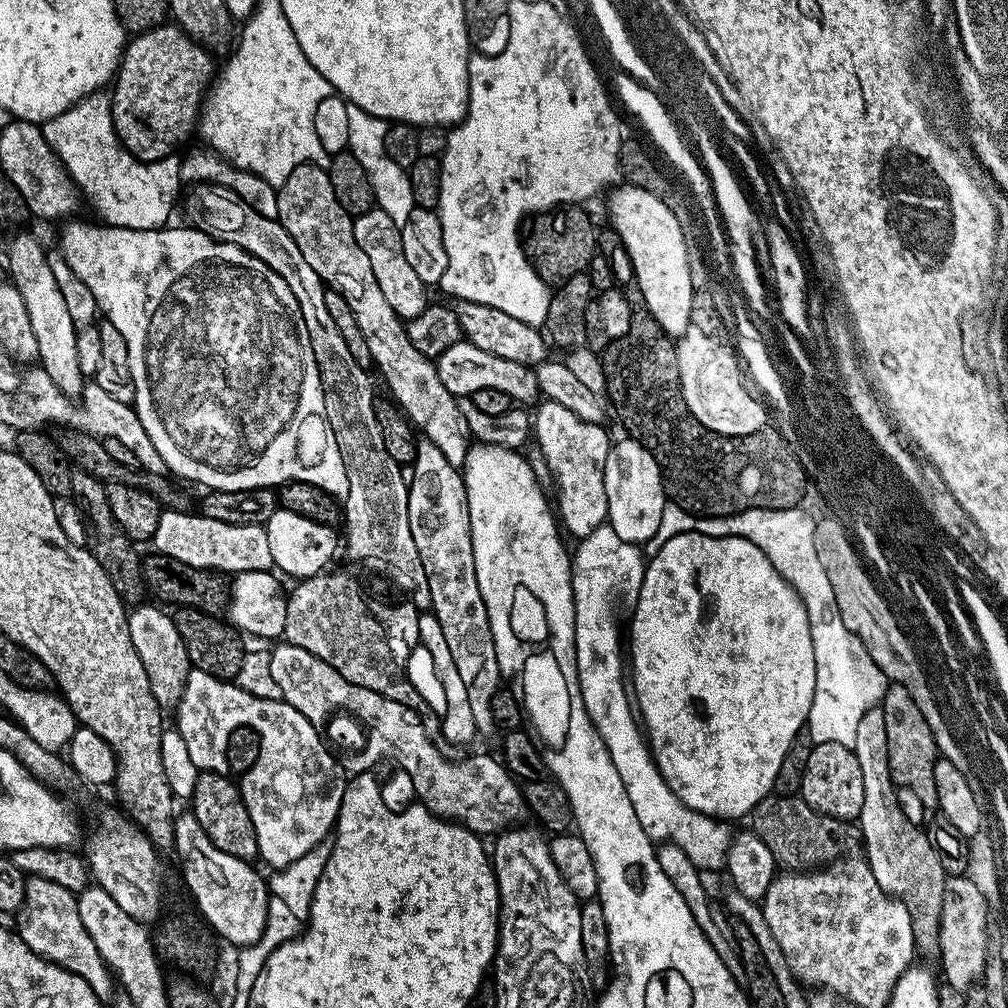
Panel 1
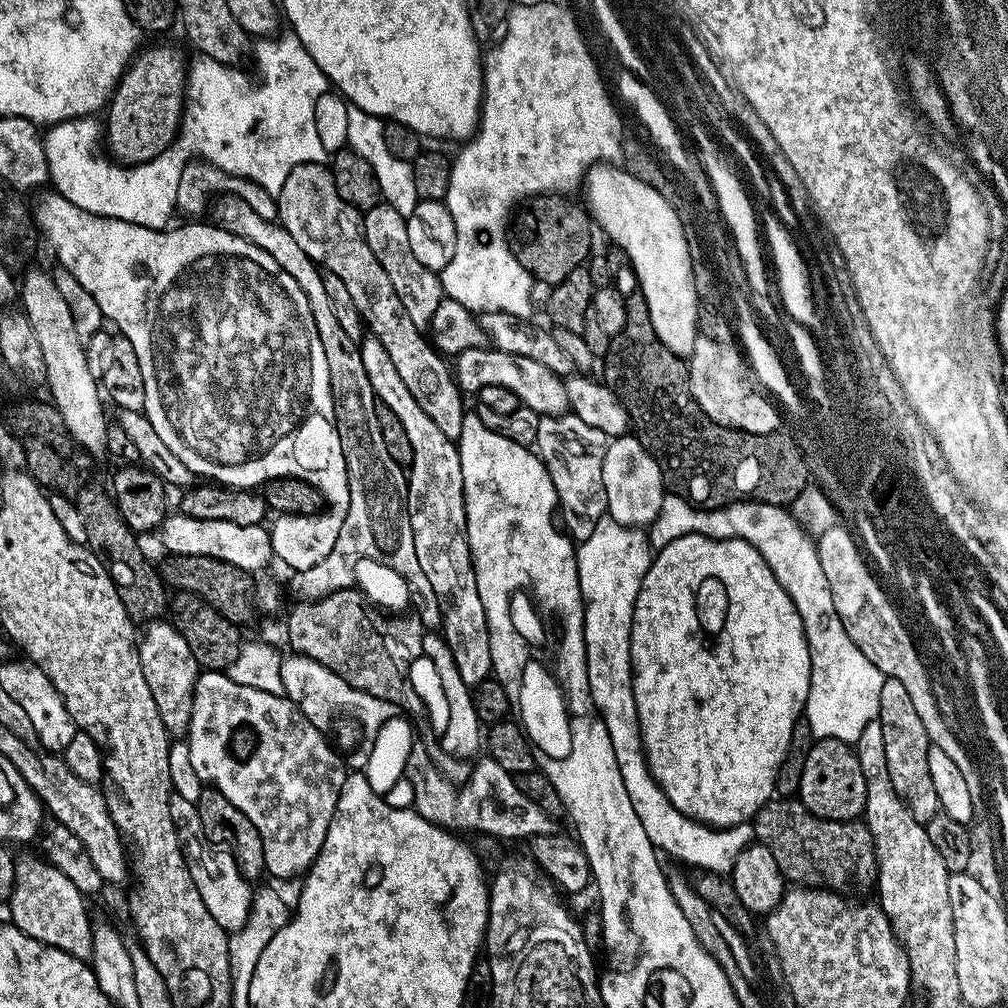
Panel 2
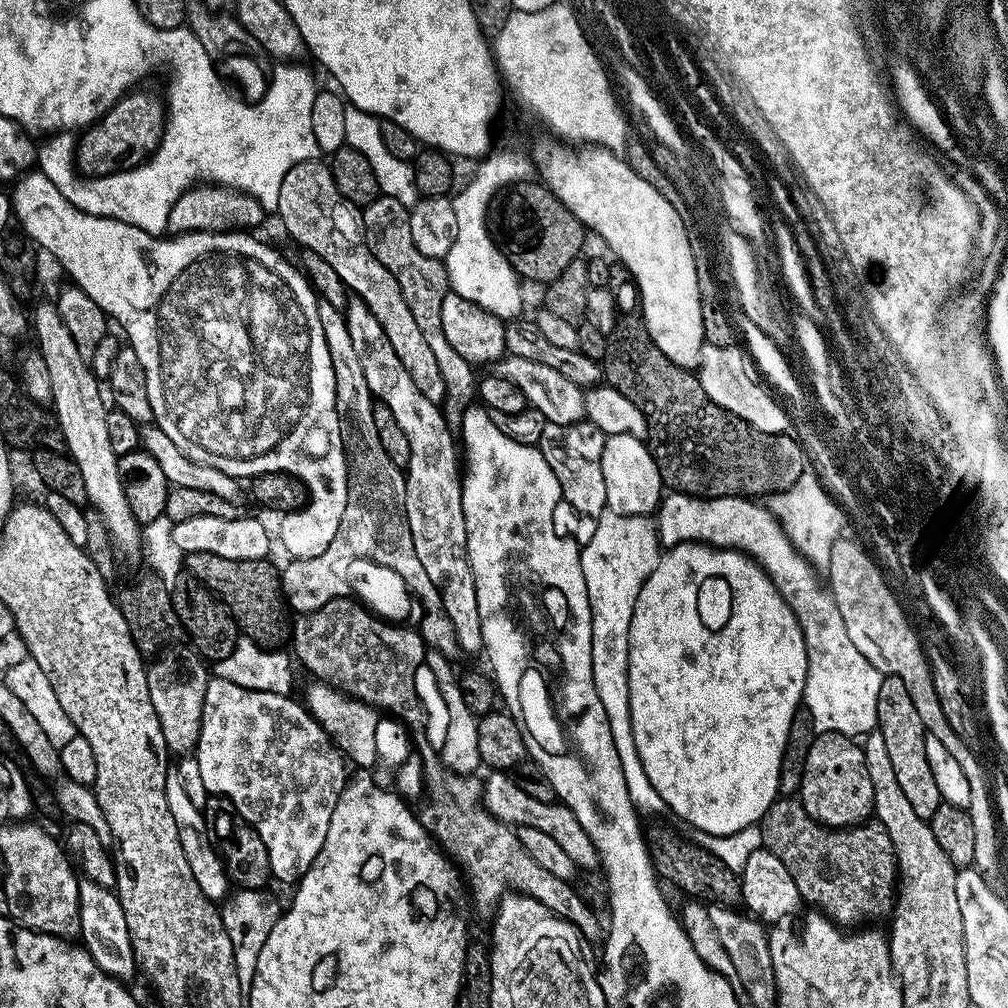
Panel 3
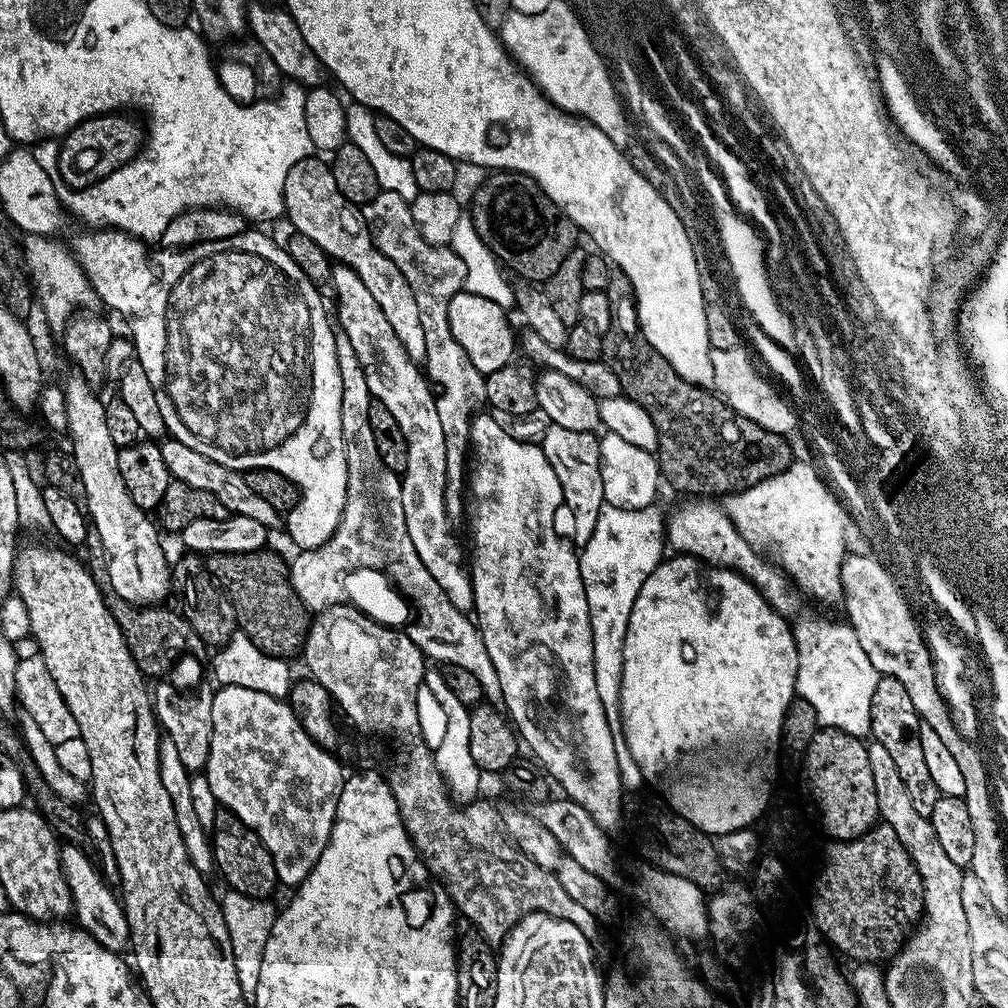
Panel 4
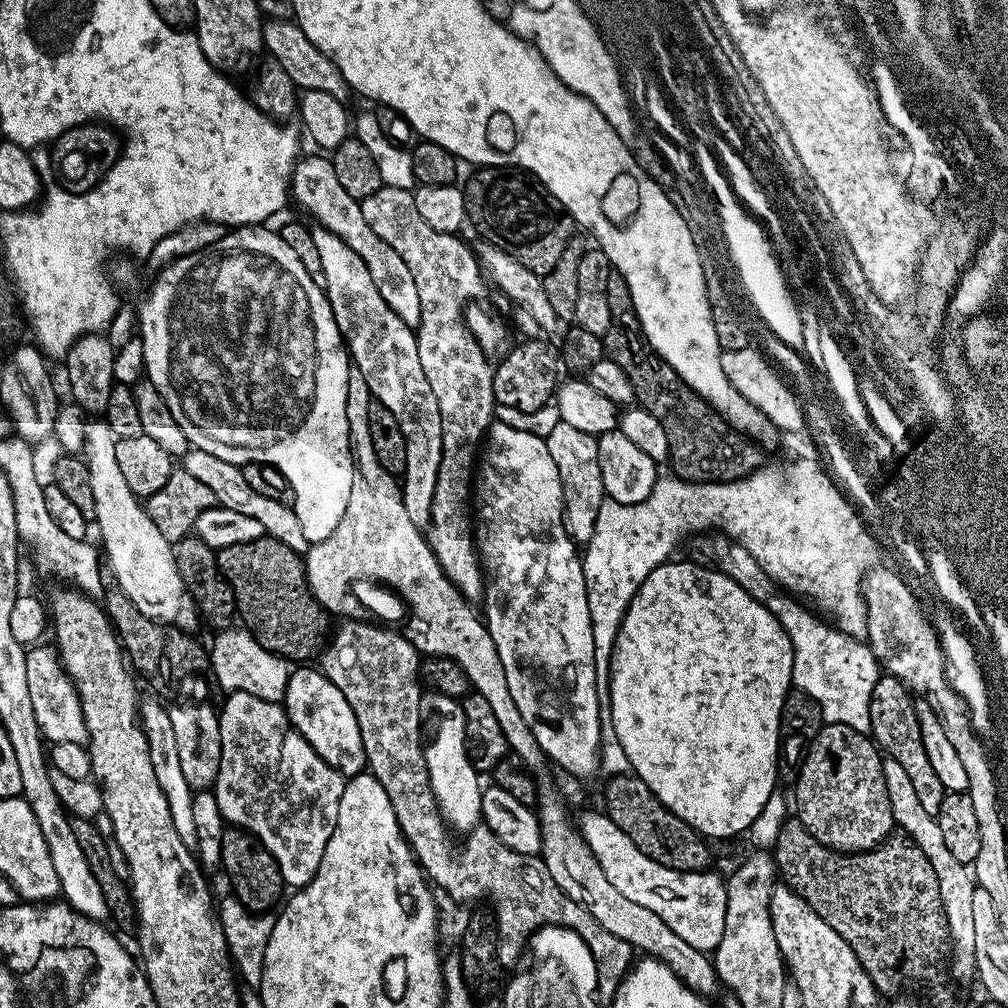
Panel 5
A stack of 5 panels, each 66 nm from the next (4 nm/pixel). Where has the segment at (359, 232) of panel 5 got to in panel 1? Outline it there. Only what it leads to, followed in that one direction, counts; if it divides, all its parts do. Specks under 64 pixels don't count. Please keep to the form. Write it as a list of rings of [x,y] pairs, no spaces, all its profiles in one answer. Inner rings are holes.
[[[311,162],[298,166],[277,191],[276,201],[280,224],[294,238],[311,269],[329,289],[342,290],[350,310],[356,315],[375,371],[384,375],[395,403],[419,431],[420,428],[424,431],[423,439],[434,442],[434,446],[442,450],[446,462],[463,465],[470,447],[466,419],[459,413],[456,397],[442,386],[435,363],[414,348],[407,336],[405,321],[392,309],[390,302],[386,302],[386,294],[382,294],[382,286],[378,286],[378,278],[374,278],[374,270],[370,270],[370,258],[366,258],[354,238],[354,217],[334,195],[328,168]]]

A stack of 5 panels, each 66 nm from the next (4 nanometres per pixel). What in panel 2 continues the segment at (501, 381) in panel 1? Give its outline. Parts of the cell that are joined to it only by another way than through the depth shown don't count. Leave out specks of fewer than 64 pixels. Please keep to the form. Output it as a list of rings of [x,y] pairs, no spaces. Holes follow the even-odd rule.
[[[493,346],[468,349],[457,355],[454,360],[454,379],[457,388],[464,394],[469,394],[468,392],[479,394],[482,386],[506,386],[506,390],[512,391],[523,407],[536,412],[541,418],[559,416],[569,411],[561,377],[531,358],[500,352]]]

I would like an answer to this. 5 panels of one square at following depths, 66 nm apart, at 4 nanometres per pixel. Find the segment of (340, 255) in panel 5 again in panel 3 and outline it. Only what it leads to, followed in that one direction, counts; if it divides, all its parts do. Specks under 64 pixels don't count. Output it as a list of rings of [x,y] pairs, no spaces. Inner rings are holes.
[[[358,298],[349,299],[344,312],[350,339],[362,362],[362,374],[366,374],[366,386],[379,403],[390,406],[394,422],[402,426],[406,442],[410,442],[410,462],[406,469],[404,485],[404,517],[408,520],[410,534],[414,538],[414,554],[418,554],[420,570],[438,590],[442,606],[454,626],[456,642],[461,653],[480,652],[483,649],[482,622],[478,618],[478,598],[474,590],[474,574],[468,561],[468,531],[462,514],[462,464],[458,459],[458,444],[452,441],[453,429],[445,413],[440,412],[433,401],[428,400],[414,386],[406,366],[394,354],[382,322],[370,314],[370,310]]]

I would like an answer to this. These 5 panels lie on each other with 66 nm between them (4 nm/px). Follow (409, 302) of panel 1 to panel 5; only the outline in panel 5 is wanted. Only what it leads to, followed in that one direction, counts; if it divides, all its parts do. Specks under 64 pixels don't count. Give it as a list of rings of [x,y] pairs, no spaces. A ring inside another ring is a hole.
[[[407,188],[378,189],[370,198],[360,201],[362,218],[368,224],[375,224],[376,232],[391,241],[400,249],[404,259],[412,265],[416,274],[414,286],[418,286],[418,302],[422,306],[420,326],[415,329],[418,346],[418,362],[422,362],[422,370],[426,374],[426,382],[430,382],[430,390],[434,390],[434,398],[438,402],[438,410],[442,418],[442,462],[438,466],[438,484],[434,486],[434,502],[430,510],[430,518],[426,528],[427,535],[437,560],[440,561],[448,581],[464,595],[469,602],[476,602],[484,595],[486,573],[481,565],[474,543],[474,520],[470,515],[470,493],[474,488],[474,465],[478,460],[476,447],[481,447],[486,433],[493,423],[493,412],[496,408],[494,398],[494,382],[492,381],[493,365],[485,355],[479,343],[468,332],[464,323],[465,305],[475,301],[482,290],[482,266],[471,247],[468,248],[459,239],[459,235],[434,230],[418,214],[416,197]]]

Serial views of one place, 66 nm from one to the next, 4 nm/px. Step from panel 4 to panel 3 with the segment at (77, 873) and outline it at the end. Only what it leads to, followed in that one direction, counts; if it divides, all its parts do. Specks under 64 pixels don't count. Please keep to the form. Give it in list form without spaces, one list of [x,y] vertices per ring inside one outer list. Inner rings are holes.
[[[84,878],[80,882],[80,925],[79,939],[83,947],[88,949],[92,961],[98,965],[107,976],[115,980],[128,982],[132,975],[137,975],[138,965],[136,955],[130,942],[130,930],[126,930],[126,914],[122,914],[120,900],[111,888]]]

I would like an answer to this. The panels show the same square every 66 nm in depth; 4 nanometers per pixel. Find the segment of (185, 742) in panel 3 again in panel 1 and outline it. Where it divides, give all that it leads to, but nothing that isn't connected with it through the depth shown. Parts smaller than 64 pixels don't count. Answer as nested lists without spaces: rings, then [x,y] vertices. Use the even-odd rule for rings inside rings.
[[[144,602],[135,605],[129,611],[127,629],[130,630],[130,640],[134,650],[142,659],[142,666],[145,667],[146,678],[149,679],[150,690],[154,694],[155,701],[162,710],[175,709],[180,704],[185,678],[192,668],[175,619],[169,613],[167,615],[164,611]]]

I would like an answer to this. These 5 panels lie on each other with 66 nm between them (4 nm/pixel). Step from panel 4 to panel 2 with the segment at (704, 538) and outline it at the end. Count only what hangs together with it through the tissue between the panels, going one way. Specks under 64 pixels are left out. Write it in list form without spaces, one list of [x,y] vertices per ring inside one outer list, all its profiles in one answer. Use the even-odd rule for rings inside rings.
[[[665,494],[662,498],[662,510],[658,510],[658,518],[650,525],[650,544],[659,550],[674,542],[674,538],[686,534],[702,534],[715,540],[745,540],[770,566],[774,578],[778,578],[778,586],[790,594],[790,602],[798,610],[798,618],[802,618],[802,626],[806,634],[806,642],[810,650],[810,690],[808,701],[804,704],[803,719],[808,721],[810,730],[816,740],[841,740],[855,745],[856,739],[866,730],[871,720],[879,717],[878,698],[882,698],[882,682],[886,677],[854,646],[850,634],[846,634],[846,626],[842,626],[842,618],[838,618],[838,610],[834,610],[834,594],[830,594],[830,582],[826,582],[826,574],[822,570],[822,562],[818,562],[816,540],[806,531],[805,525],[799,524],[787,507],[778,504],[761,504],[759,499],[738,500],[734,504],[723,504],[720,508],[697,508],[695,504],[675,494]]]

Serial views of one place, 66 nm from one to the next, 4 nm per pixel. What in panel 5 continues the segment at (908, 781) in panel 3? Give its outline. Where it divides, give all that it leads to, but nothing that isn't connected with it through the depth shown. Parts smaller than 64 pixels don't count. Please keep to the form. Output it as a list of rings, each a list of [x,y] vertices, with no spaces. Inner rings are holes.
[[[881,674],[878,678],[874,694],[870,694],[870,726],[870,735],[882,749],[883,755],[906,769],[910,783],[914,785],[914,794],[918,794],[918,802],[922,802],[922,810],[937,817],[946,790],[942,786],[942,778],[938,778],[938,774],[934,774],[934,766],[930,766],[926,746],[922,746],[922,730],[910,689],[897,676]]]

